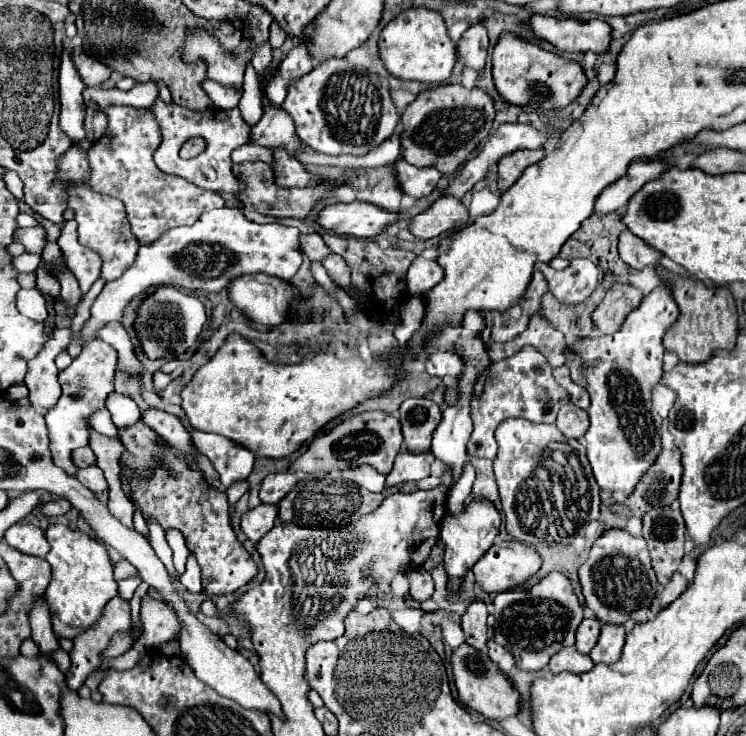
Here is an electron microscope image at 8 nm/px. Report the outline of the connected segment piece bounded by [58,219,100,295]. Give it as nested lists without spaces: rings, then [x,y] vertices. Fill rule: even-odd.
[[[66,221],[62,235],[58,237],[58,245],[68,261],[70,271],[76,275],[78,283],[80,283],[80,291],[82,295],[86,295],[92,287],[92,283],[98,279],[100,275],[100,257],[96,257],[96,253],[92,253],[92,249],[84,249],[78,241],[76,241],[78,233],[76,233],[76,221]]]

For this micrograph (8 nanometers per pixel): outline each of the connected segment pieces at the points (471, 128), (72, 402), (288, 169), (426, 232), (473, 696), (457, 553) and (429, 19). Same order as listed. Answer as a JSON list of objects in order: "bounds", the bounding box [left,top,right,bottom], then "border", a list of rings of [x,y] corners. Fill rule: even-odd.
[{"bounds":[400,85,492,175],"border":[[[440,85],[422,91],[402,111],[400,155],[416,167],[436,167],[442,175],[450,175],[490,135],[492,121],[492,99],[478,87],[466,89],[462,85]]]},{"bounds":[46,339,116,477],"border":[[[94,339],[84,345],[82,353],[72,361],[72,365],[60,371],[62,395],[56,403],[56,409],[46,413],[46,425],[50,431],[50,451],[54,463],[62,467],[68,475],[76,477],[78,467],[72,461],[72,451],[86,447],[90,443],[90,417],[94,411],[106,407],[108,395],[114,391],[114,371],[116,371],[116,349],[100,339]]]},{"bounds":[272,147,346,187],"border":[[[274,147],[274,163],[272,163],[272,171],[274,171],[274,183],[278,187],[314,187],[320,183],[328,183],[332,187],[342,187],[346,185],[344,179],[332,179],[326,175],[316,175],[306,171],[306,167],[294,159],[292,153],[288,153],[286,147]]]},{"bounds":[410,195,468,239],"border":[[[442,195],[426,211],[418,213],[412,219],[410,231],[418,239],[432,239],[442,235],[444,231],[464,227],[468,223],[468,217],[468,209],[462,205],[460,199]]]},{"bounds":[452,643,520,719],"border":[[[462,643],[452,651],[452,673],[454,673],[454,683],[458,689],[458,697],[462,705],[482,713],[488,719],[504,719],[510,715],[518,713],[518,703],[520,695],[514,691],[512,683],[504,673],[498,673],[496,665],[490,661],[490,657],[478,649],[472,649],[468,643]]]},{"bounds":[440,497,500,591],"border":[[[484,497],[472,499],[456,515],[446,513],[446,517],[444,517],[442,525],[440,525],[440,539],[446,545],[444,569],[446,569],[448,577],[450,577],[450,581],[448,581],[450,591],[458,591],[460,579],[466,575],[466,571],[470,571],[472,565],[486,553],[486,549],[492,547],[492,543],[494,543],[494,539],[498,535],[498,527],[500,527],[500,513],[496,511],[494,503],[484,499]]]},{"bounds":[378,7,456,83],"border":[[[424,7],[402,11],[396,19],[392,19],[380,33],[378,53],[392,77],[420,83],[446,81],[456,63],[456,45],[448,37],[442,17],[436,11]]]}]

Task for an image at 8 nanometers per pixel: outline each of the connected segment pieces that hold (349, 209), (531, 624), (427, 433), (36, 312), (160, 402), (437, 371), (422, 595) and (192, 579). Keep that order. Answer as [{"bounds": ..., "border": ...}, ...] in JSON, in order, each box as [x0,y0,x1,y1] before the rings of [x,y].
[{"bounds":[318,201,400,237],"border":[[[352,201],[352,203],[334,203],[326,205],[318,217],[318,227],[342,235],[342,237],[374,237],[378,235],[388,223],[394,223],[400,215],[396,213],[384,213],[382,209],[376,209],[376,205]]]},{"bounds":[494,571,582,671],"border":[[[552,571],[532,589],[504,591],[494,599],[494,641],[514,655],[522,671],[540,671],[560,649],[574,645],[574,633],[582,621],[582,607],[566,575]]]},{"bounds":[400,399,440,453],"border":[[[406,399],[400,405],[402,435],[408,451],[422,453],[430,449],[432,433],[440,423],[440,407],[432,399]]]},{"bounds":[18,289,48,321],"border":[[[20,289],[18,291],[18,311],[36,321],[44,321],[48,317],[46,299],[38,289]]]},{"bounds":[142,392,184,421],"border":[[[142,392],[142,398],[149,406],[166,411],[166,413],[172,413],[172,415],[176,415],[180,421],[184,421],[184,411],[182,411],[180,405],[171,404],[153,392]]]},{"bounds":[426,351,464,377],"border":[[[436,351],[436,353],[428,355],[428,359],[426,359],[426,371],[430,375],[436,375],[436,377],[446,377],[446,375],[458,377],[464,371],[464,361],[456,353]]]},{"bounds":[408,569,434,601],"border":[[[414,569],[412,573],[408,573],[408,581],[410,581],[410,597],[414,601],[428,601],[434,593],[434,581],[430,577],[430,573],[426,569]]]},{"bounds":[180,553,202,593],"border":[[[190,553],[186,559],[186,571],[180,575],[180,583],[192,591],[192,593],[200,593],[202,585],[200,585],[200,565],[196,563],[196,557]]]}]

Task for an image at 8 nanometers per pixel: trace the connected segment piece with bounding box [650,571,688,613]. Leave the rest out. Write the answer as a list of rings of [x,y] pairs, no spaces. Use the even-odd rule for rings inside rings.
[[[676,571],[676,573],[670,577],[670,583],[664,587],[664,591],[652,601],[652,605],[650,605],[652,613],[658,613],[658,611],[662,611],[664,607],[668,607],[676,597],[680,597],[680,593],[686,589],[686,585],[688,585],[686,577]]]

